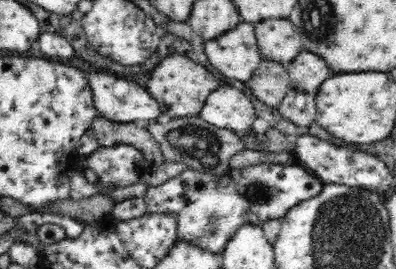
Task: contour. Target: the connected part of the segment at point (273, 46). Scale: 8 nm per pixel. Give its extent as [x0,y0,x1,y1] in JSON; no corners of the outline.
[254,20,303,64]

